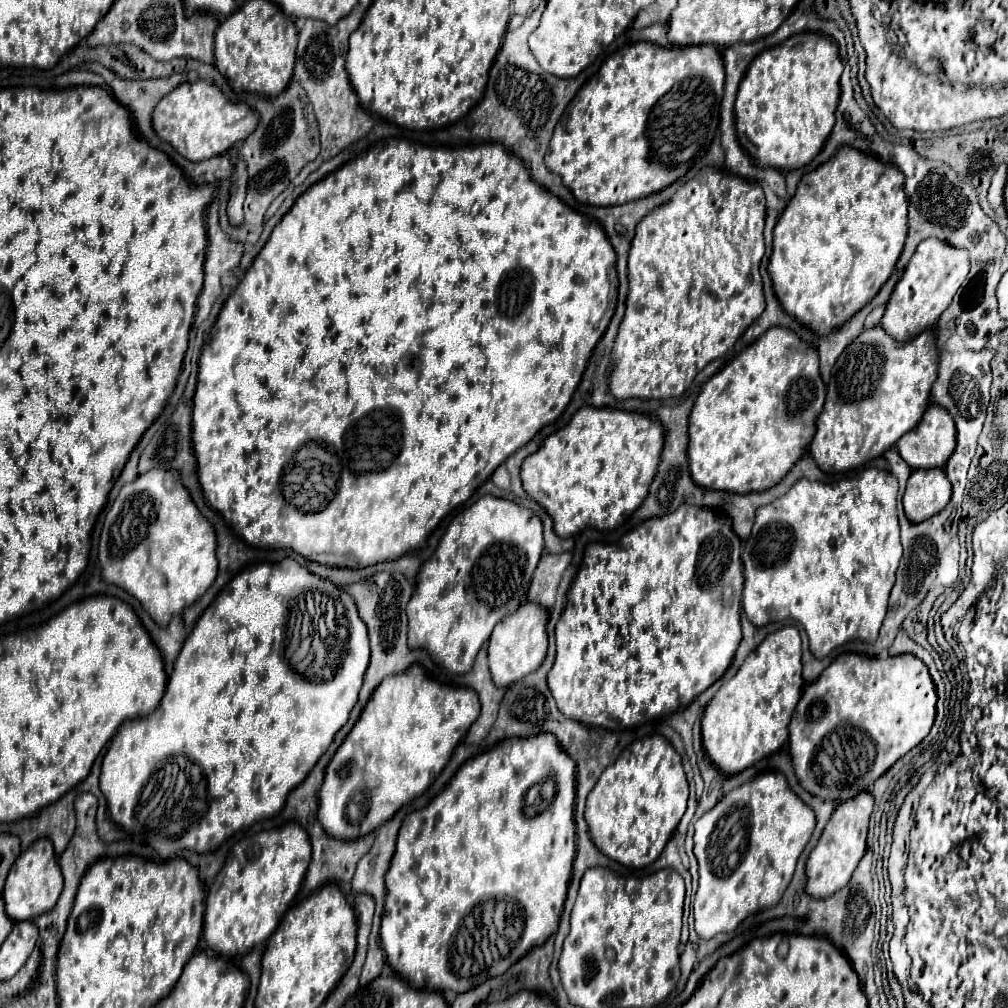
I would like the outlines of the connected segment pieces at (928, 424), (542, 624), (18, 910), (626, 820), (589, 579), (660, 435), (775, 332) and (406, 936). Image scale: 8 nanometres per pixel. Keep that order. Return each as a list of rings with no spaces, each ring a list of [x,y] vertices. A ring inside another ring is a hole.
[[[929,405],[919,425],[897,441],[899,455],[911,469],[943,467],[955,451],[955,423],[941,405]]]
[[[525,603],[511,617],[505,617],[495,625],[489,639],[489,669],[495,685],[507,689],[511,683],[533,673],[547,653],[547,611],[541,605]]]
[[[49,839],[35,841],[25,853],[19,855],[11,873],[7,875],[3,889],[3,903],[11,921],[33,921],[35,917],[47,913],[57,903],[63,889],[63,877],[59,873],[59,863]]]
[[[663,735],[633,741],[615,765],[603,771],[603,777],[599,777],[587,797],[585,821],[595,847],[625,867],[651,865],[675,833],[687,809],[687,795],[689,787],[681,757],[671,743]]]
[[[681,505],[677,511],[663,517],[653,517],[643,521],[631,533],[627,533],[617,543],[591,543],[585,549],[583,563],[571,583],[567,593],[567,605],[557,623],[557,657],[553,669],[547,675],[549,689],[557,701],[559,711],[589,727],[601,727],[609,731],[629,729],[639,723],[653,721],[657,717],[667,717],[683,707],[687,707],[699,693],[703,693],[711,683],[715,683],[731,665],[733,655],[741,641],[741,593],[743,593],[743,573],[741,573],[741,541],[731,529],[731,519],[715,509],[701,509],[691,505]]]
[[[581,407],[569,421],[567,427],[563,427],[561,431],[549,435],[543,445],[531,453],[531,457],[527,457],[527,461],[523,461],[523,469],[521,469],[521,481],[523,481],[523,489],[527,491],[527,495],[531,495],[553,519],[553,529],[555,533],[559,533],[559,537],[571,537],[587,527],[597,527],[597,529],[615,529],[619,527],[627,517],[631,517],[631,513],[643,503],[643,499],[649,493],[649,485],[655,477],[655,469],[659,465],[659,453],[663,451],[663,441],[665,441],[665,429],[657,419],[651,419],[647,415],[641,413],[629,413],[629,411],[621,411],[621,409],[609,409],[609,407]]]
[[[785,327],[769,329],[703,385],[689,415],[687,459],[693,481],[707,489],[741,495],[775,487],[809,447],[823,403],[825,383],[819,375],[819,353],[815,353],[815,347]]]
[[[541,733],[541,735],[527,737],[527,739],[519,739],[519,737],[505,739],[505,741],[497,743],[493,749],[465,761],[459,767],[459,771],[455,773],[455,777],[449,781],[449,785],[427,807],[413,811],[405,817],[403,827],[399,831],[397,849],[395,849],[395,855],[391,857],[391,869],[387,871],[387,897],[385,897],[381,931],[379,931],[379,945],[387,955],[387,963],[407,983],[415,985],[417,989],[465,993],[467,989],[481,985],[483,981],[505,973],[529,949],[543,945],[557,931],[559,915],[563,911],[563,903],[567,897],[567,883],[569,883],[571,867],[573,867],[573,859],[575,859],[573,807],[575,807],[575,761],[571,761],[571,757],[567,757],[567,753],[563,753],[563,749],[557,745],[557,739],[551,737],[551,733]],[[545,779],[553,779],[557,785],[557,793],[553,797],[553,803],[543,811],[543,815],[527,817],[523,813],[525,793],[529,787],[533,787]]]

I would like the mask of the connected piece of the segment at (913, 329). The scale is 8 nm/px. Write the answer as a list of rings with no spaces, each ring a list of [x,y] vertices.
[[[939,239],[921,241],[901,281],[895,285],[891,293],[891,299],[885,307],[885,315],[881,319],[881,327],[899,343],[917,337],[923,329],[935,327],[939,315],[949,307],[953,295],[961,287],[967,273],[969,273],[969,253],[965,249],[957,249]]]

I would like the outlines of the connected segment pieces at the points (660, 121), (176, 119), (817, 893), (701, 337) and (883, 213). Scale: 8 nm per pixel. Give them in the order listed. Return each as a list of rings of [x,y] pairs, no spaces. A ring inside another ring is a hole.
[[[639,41],[613,53],[601,67],[599,77],[589,81],[573,97],[555,127],[545,165],[563,179],[581,203],[607,207],[623,205],[657,193],[683,177],[709,149],[719,127],[719,105],[723,97],[725,69],[713,45],[663,49]]]
[[[185,81],[183,85],[175,87],[151,115],[151,127],[155,135],[175,147],[189,161],[203,161],[207,157],[215,157],[225,153],[229,147],[237,145],[245,137],[249,137],[257,125],[257,113],[243,101],[229,101],[221,89],[209,81]]]
[[[859,793],[851,801],[843,801],[837,805],[815,849],[811,851],[811,857],[807,859],[807,881],[805,881],[807,895],[815,899],[825,899],[837,893],[839,889],[843,889],[851,881],[851,875],[857,869],[867,849],[867,825],[869,825],[871,811],[873,811],[871,793]]]
[[[705,167],[701,169],[691,181],[687,181],[685,185],[681,185],[677,189],[677,193],[673,195],[673,199],[657,209],[653,209],[647,217],[643,217],[643,221],[639,221],[637,225],[637,233],[635,233],[635,243],[631,243],[631,251],[629,251],[629,295],[627,295],[627,309],[623,315],[623,321],[619,325],[619,333],[615,337],[613,349],[611,349],[611,371],[609,371],[609,391],[613,393],[615,399],[671,399],[671,397],[679,397],[683,395],[695,375],[713,359],[725,355],[735,341],[743,335],[743,331],[759,319],[759,315],[765,309],[765,299],[763,299],[763,283],[761,283],[761,275],[759,275],[759,263],[761,257],[765,253],[765,243],[763,243],[763,225],[765,225],[765,195],[761,185],[757,183],[749,183],[741,177],[735,177],[727,171],[721,169],[713,169],[713,167]]]
[[[839,147],[833,159],[823,163],[815,171],[803,175],[803,179],[799,181],[793,199],[789,201],[787,209],[783,211],[783,215],[779,217],[779,221],[775,225],[775,231],[773,231],[773,253],[771,253],[767,271],[769,271],[771,279],[773,279],[773,289],[775,289],[775,295],[779,297],[779,303],[783,305],[783,309],[791,317],[795,317],[799,323],[809,327],[815,335],[831,333],[831,331],[839,329],[843,323],[847,323],[855,313],[859,313],[879,293],[883,283],[893,273],[893,269],[897,265],[897,259],[899,259],[899,255],[903,251],[905,237],[907,237],[907,195],[903,191],[903,179],[905,179],[903,173],[895,165],[883,163],[881,159],[865,155],[865,153],[861,153],[861,151],[853,149],[853,147]]]

